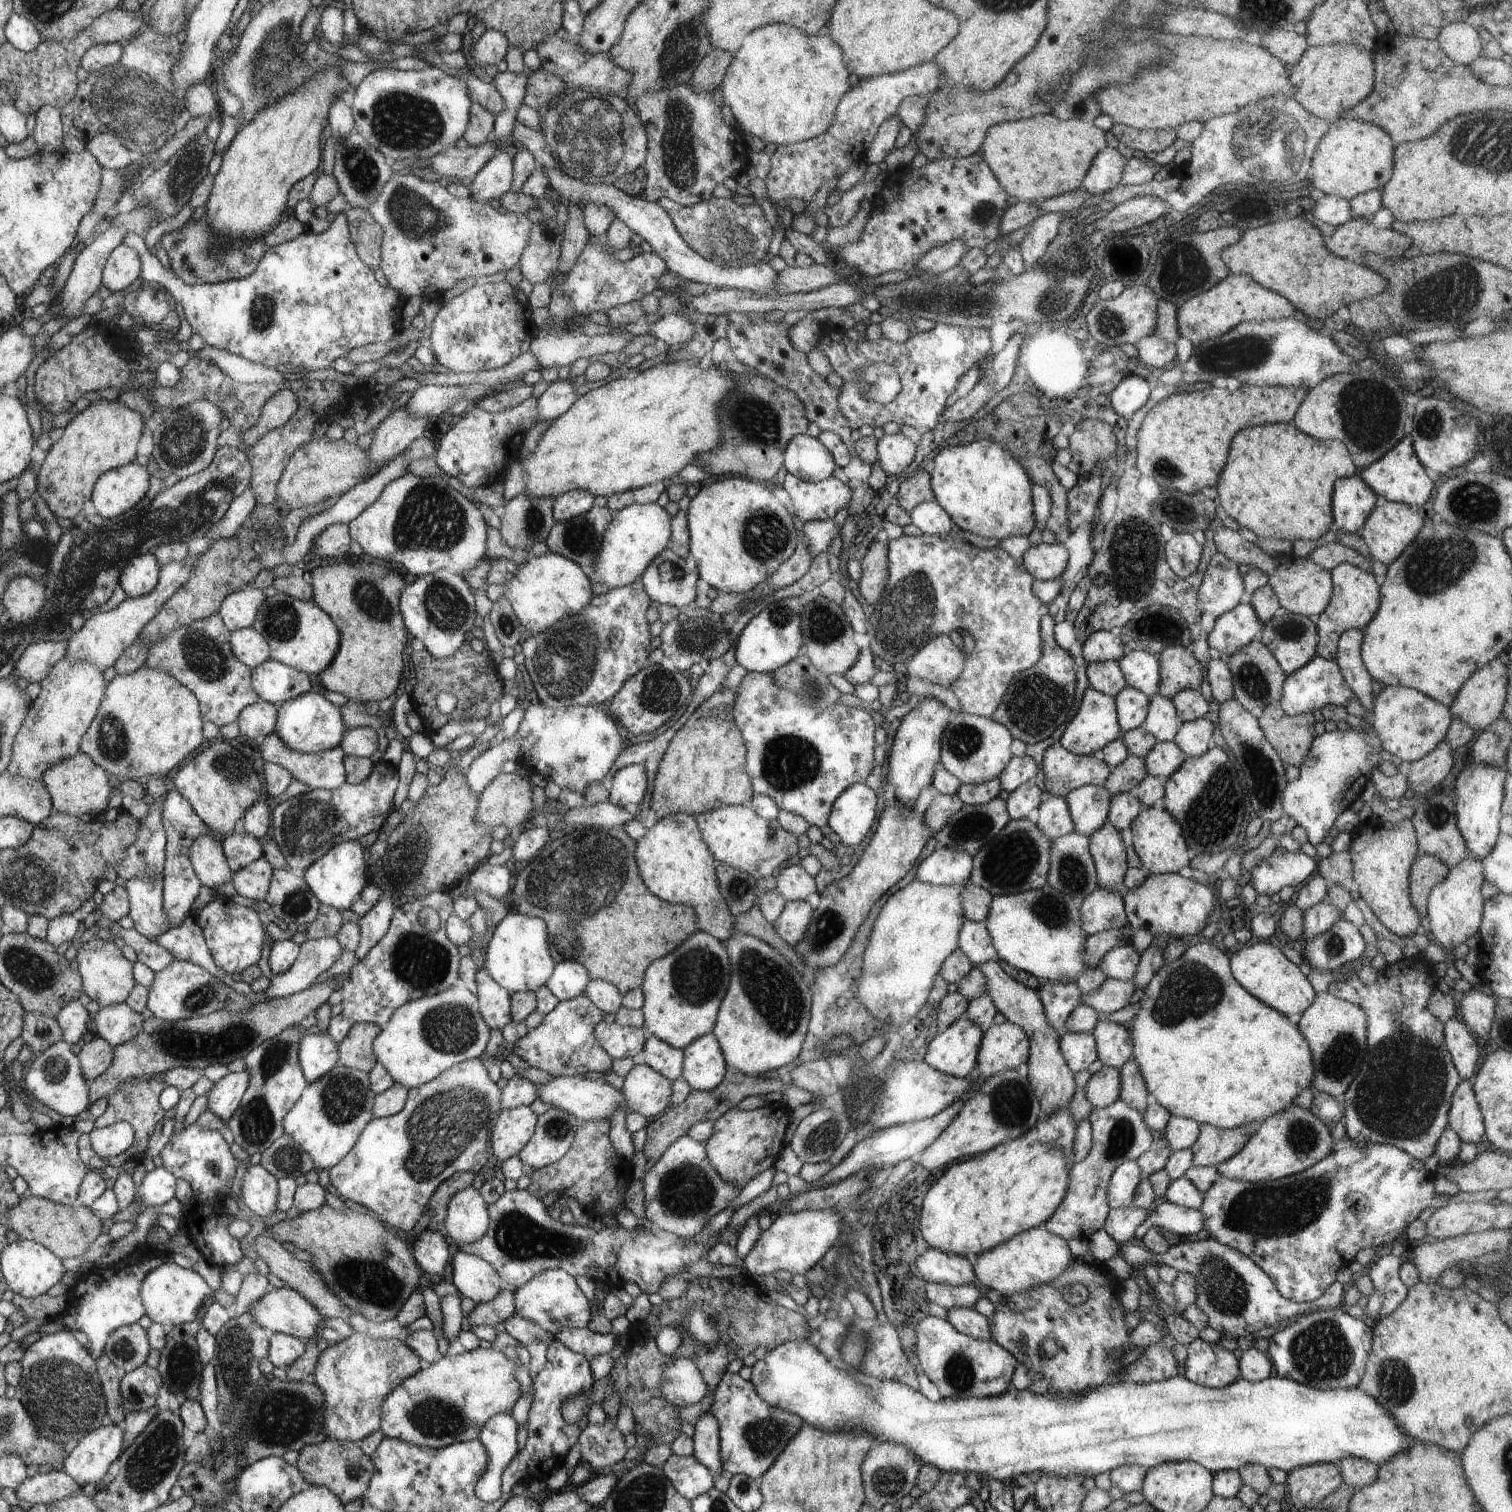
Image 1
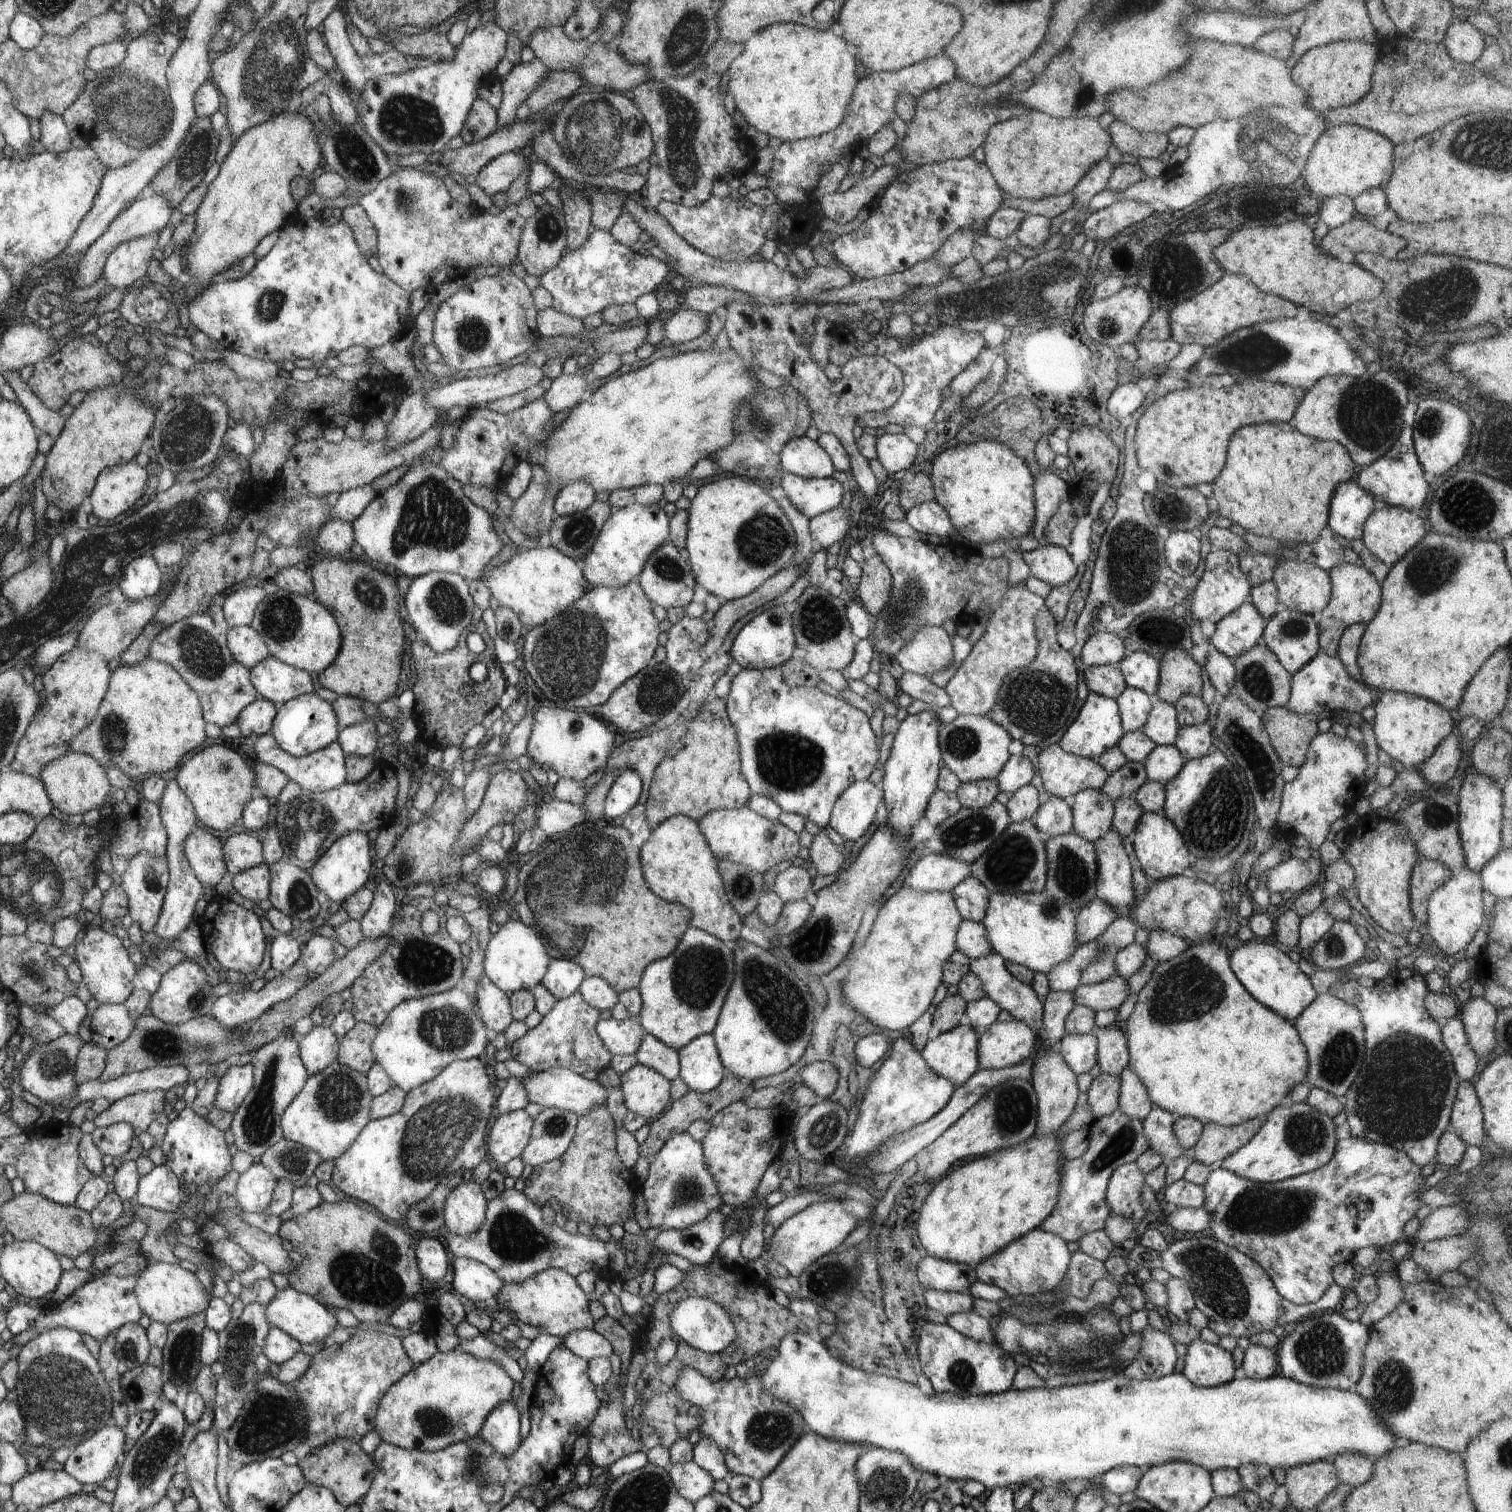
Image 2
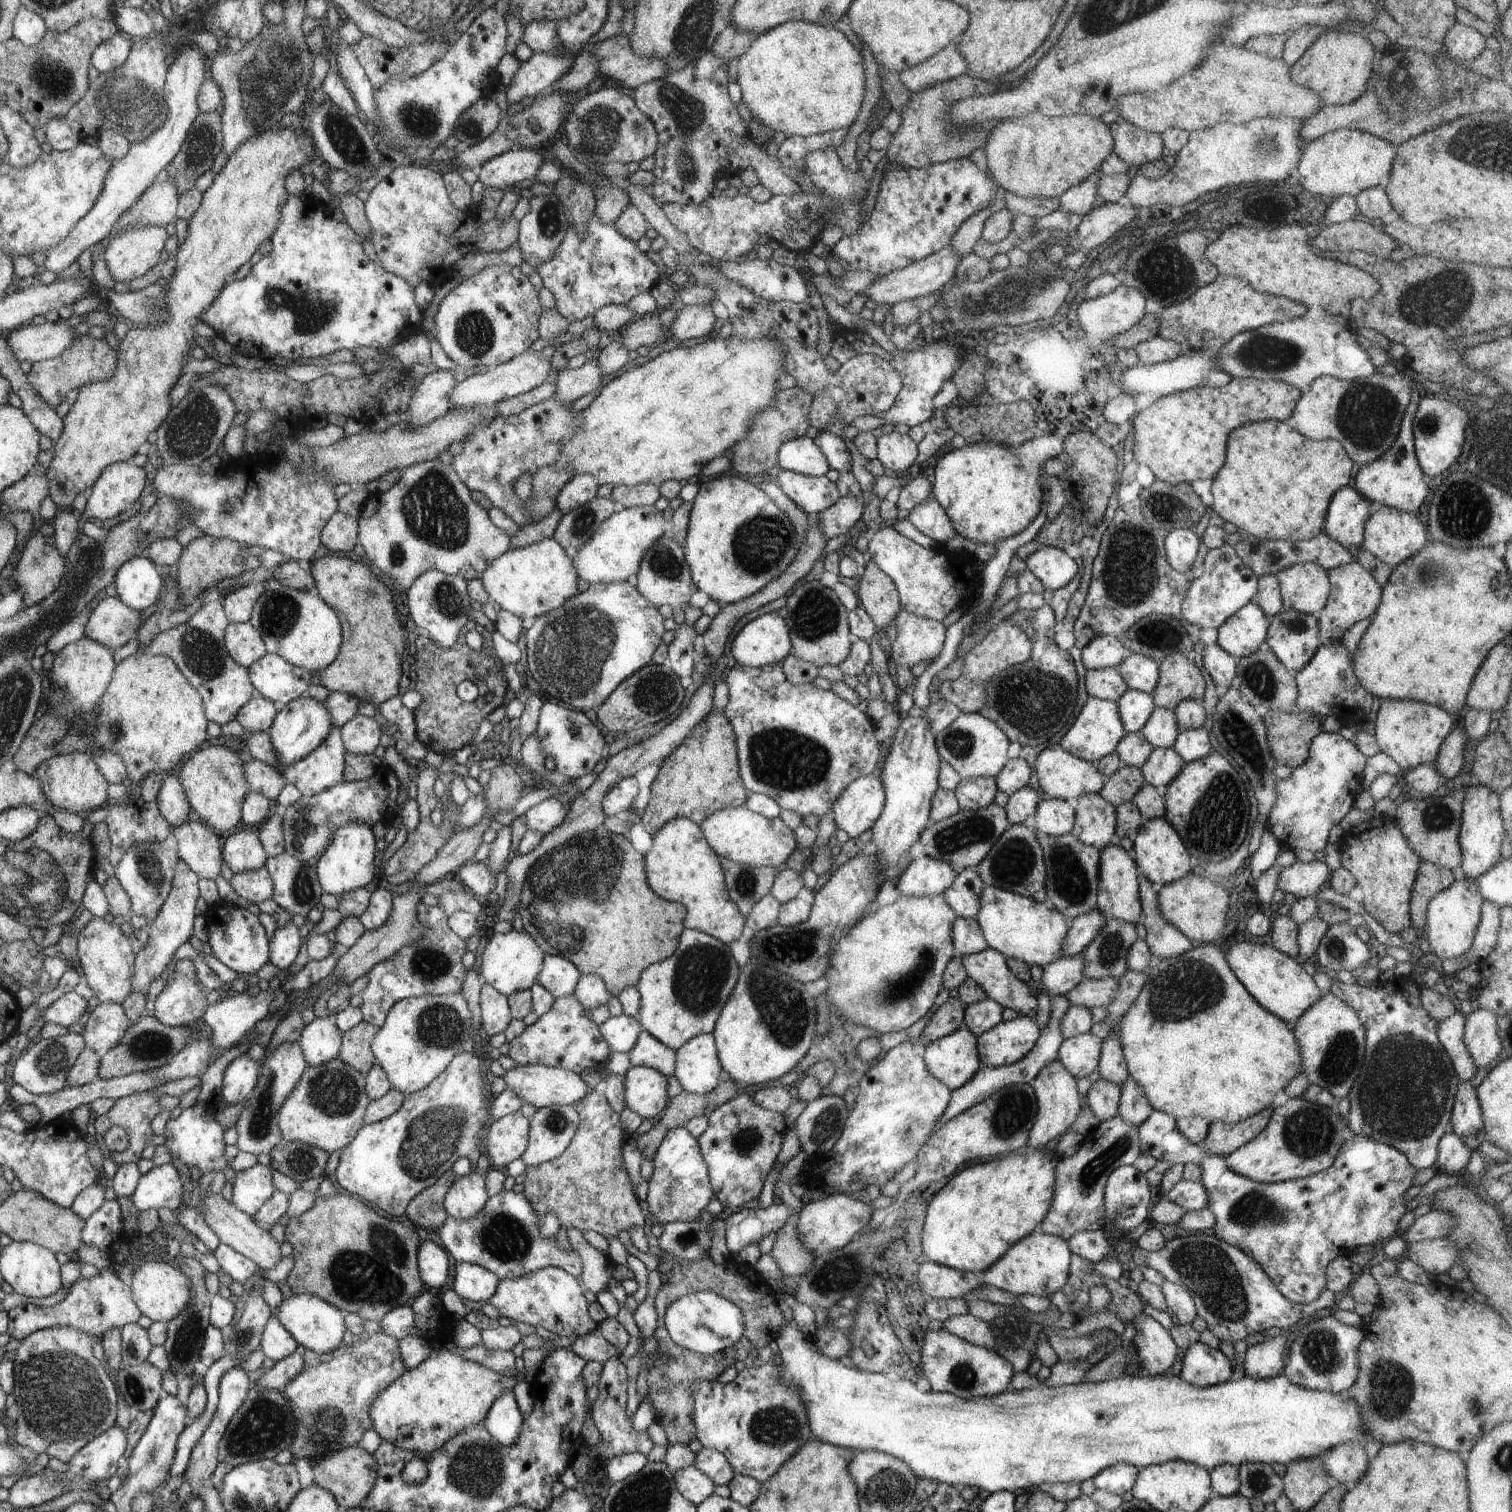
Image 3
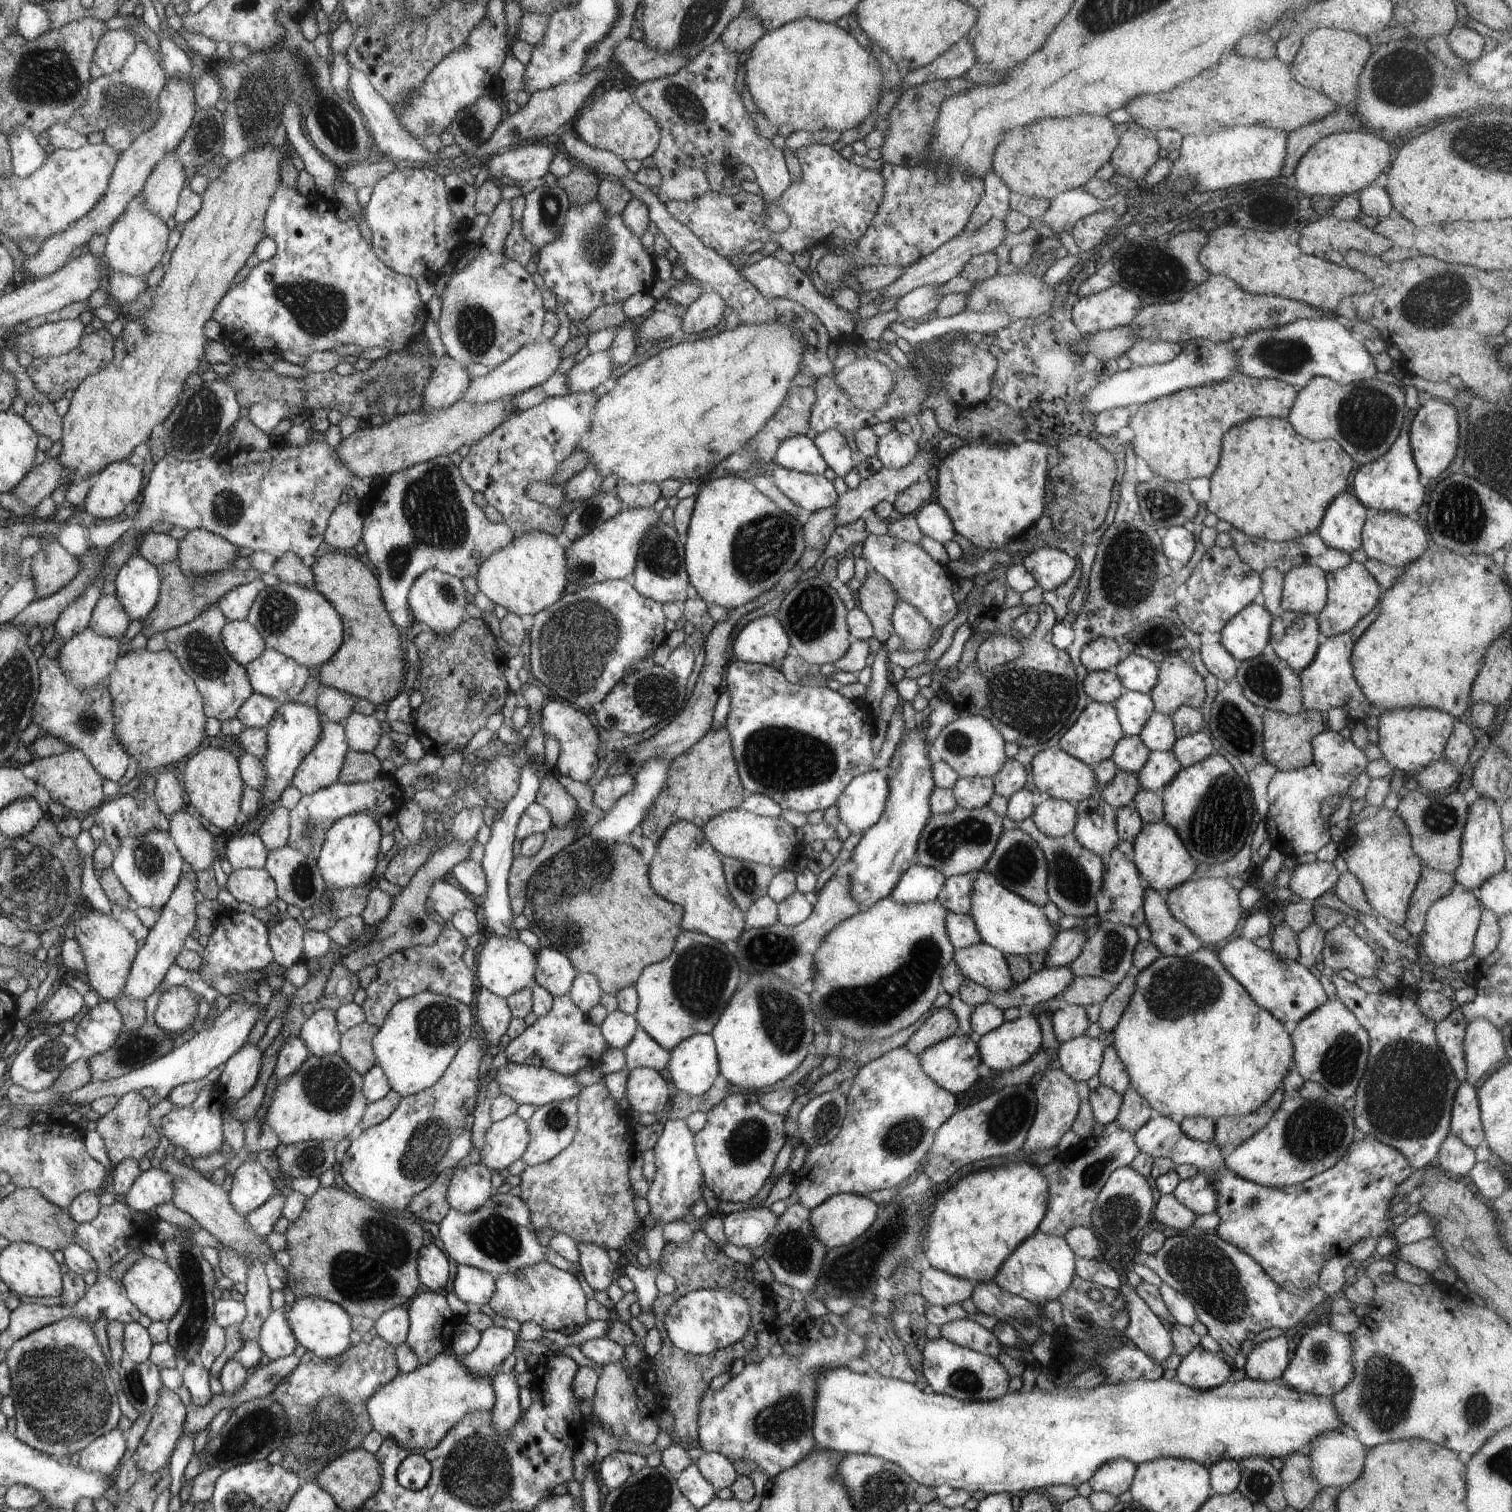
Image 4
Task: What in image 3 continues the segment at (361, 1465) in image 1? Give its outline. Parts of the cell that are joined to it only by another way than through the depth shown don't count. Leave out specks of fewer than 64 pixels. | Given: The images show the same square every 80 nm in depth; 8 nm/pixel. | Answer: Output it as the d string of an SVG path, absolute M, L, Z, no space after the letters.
M357 1444L332 1451L309 1462L314 1473L313 1483L331 1491L338 1502L347 1509L360 1507L375 1486L378 1477L378 1463L375 1455L370 1454Z

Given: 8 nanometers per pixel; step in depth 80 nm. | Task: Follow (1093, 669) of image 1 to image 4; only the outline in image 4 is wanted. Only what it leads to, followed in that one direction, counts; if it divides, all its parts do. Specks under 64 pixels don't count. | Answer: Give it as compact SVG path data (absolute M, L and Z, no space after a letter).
M1108 669L1107 671L1087 671L1083 680L1083 690L1090 700L1110 703L1114 706L1127 688L1122 684L1115 670Z

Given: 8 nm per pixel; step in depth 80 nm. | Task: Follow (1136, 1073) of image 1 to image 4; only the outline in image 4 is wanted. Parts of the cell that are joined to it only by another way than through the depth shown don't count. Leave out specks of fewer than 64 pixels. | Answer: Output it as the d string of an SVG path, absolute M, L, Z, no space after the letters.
M1132 1086L1123 1092L1122 1098L1118 1116L1115 1118L1121 1129L1138 1132L1141 1126L1159 1115Z

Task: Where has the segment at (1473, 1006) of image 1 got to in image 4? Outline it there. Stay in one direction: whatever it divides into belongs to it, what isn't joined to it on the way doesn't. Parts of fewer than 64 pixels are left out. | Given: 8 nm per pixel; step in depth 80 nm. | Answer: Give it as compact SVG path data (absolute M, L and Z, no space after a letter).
M1484 1017L1467 1022L1463 1049L1467 1064L1466 1081L1476 1086L1506 1061L1502 1033Z

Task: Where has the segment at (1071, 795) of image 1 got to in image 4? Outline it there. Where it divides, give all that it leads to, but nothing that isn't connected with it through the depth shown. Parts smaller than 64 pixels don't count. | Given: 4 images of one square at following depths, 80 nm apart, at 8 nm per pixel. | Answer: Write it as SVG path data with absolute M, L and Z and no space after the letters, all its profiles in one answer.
M1097 795L1082 799L1078 804L1074 836L1084 848L1104 856L1117 848L1116 815L1117 811Z

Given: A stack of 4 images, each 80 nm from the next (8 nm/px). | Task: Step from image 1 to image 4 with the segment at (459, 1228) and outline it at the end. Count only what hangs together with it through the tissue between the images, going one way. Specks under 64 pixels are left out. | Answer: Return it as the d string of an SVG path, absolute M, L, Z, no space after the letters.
M468 1164L464 1168L456 1166L451 1178L450 1186L447 1190L447 1201L451 1209L464 1214L470 1214L477 1211L481 1206L487 1204L494 1196L491 1192L491 1171L487 1166Z

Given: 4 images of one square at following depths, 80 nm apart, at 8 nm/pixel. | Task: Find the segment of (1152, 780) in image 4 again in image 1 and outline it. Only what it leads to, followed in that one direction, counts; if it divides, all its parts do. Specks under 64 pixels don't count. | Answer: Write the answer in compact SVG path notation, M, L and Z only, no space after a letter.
M1172 740L1157 741L1144 760L1148 775L1168 778L1182 766L1185 758L1184 751Z

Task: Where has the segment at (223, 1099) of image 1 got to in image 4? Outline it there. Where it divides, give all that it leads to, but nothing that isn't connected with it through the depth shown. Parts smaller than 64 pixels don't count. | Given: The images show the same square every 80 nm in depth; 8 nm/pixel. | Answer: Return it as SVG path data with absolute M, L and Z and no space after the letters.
M244 1045L234 1056L224 1064L224 1070L217 1080L217 1084L224 1089L224 1094L230 1100L240 1100L247 1096L259 1080L260 1069L263 1066L263 1052L256 1045Z

